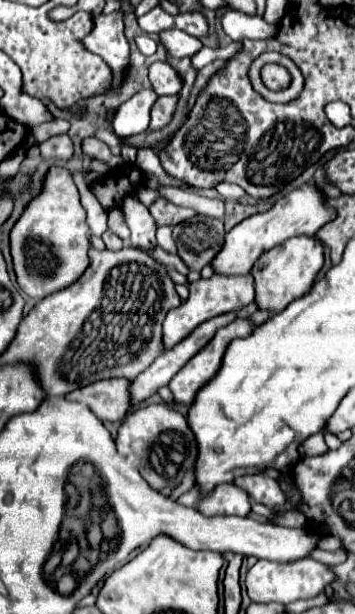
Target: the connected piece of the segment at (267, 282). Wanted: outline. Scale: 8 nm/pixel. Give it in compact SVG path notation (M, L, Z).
M290 237L286 239L286 243L280 243L274 249L262 253L250 271L254 277L258 307L270 309L272 313L286 309L294 299L302 297L312 287L322 265L324 245L318 237Z

